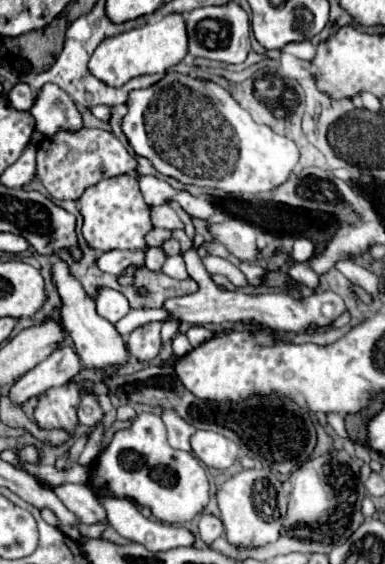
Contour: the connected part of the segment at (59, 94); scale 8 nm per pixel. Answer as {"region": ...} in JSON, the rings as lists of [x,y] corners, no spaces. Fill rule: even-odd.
{"region":[[[45,84],[31,106],[31,114],[37,122],[37,132],[43,136],[53,136],[59,130],[81,128],[81,114],[75,108],[67,92],[57,84]]]}

